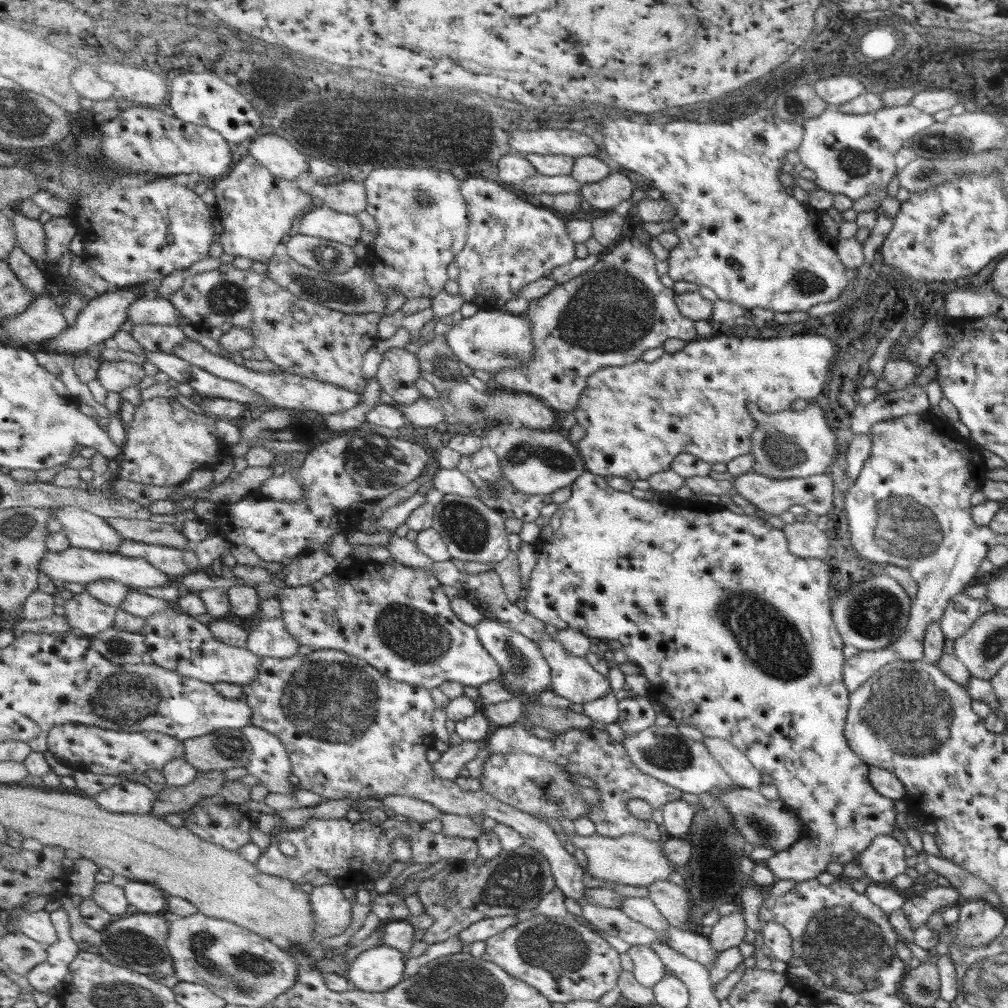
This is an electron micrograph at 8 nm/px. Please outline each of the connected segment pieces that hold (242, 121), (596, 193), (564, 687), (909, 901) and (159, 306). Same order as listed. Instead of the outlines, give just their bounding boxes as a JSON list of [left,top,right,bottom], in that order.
[[170,72,264,144],[581,169,638,210],[540,634,612,704],[902,886,959,931],[128,298,190,326]]

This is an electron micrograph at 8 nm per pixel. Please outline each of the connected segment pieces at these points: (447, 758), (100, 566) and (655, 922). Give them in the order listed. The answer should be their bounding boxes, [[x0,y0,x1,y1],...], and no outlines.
[[434,741,482,781],[41,547,179,588],[622,896,671,933]]

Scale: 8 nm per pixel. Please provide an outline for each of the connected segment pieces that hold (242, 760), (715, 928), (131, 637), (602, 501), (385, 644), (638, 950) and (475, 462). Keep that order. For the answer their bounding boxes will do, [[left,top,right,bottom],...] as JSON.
[[185,729,253,773],[707,909,747,953],[91,626,156,664],[519,472,897,883],[277,558,504,689],[629,944,666,989],[459,445,554,523]]

